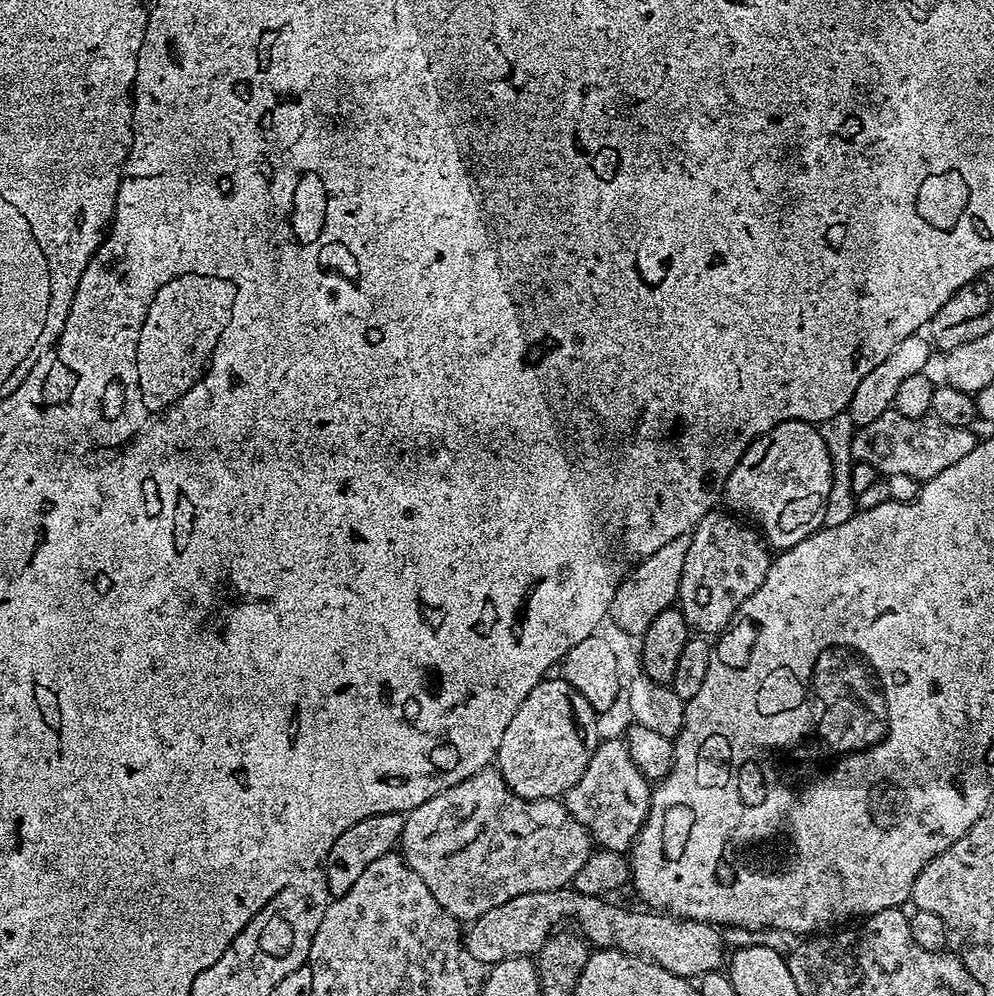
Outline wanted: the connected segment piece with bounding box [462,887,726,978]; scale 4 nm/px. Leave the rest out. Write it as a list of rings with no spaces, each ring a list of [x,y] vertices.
[[[571,887],[535,892],[534,894],[518,894],[518,898],[510,898],[510,902],[502,902],[502,906],[494,906],[494,910],[486,910],[477,920],[467,925],[462,936],[462,948],[469,957],[473,956],[483,966],[491,966],[498,962],[506,962],[515,956],[535,957],[553,930],[559,929],[563,920],[573,920],[581,936],[593,949],[617,948],[631,956],[641,956],[650,964],[658,965],[675,976],[699,978],[708,972],[719,972],[725,967],[724,940],[720,937],[721,929],[714,924],[703,924],[697,920],[681,920],[679,916],[661,914],[656,910],[640,910],[631,912],[620,904],[611,904],[608,898],[591,896],[573,891]]]

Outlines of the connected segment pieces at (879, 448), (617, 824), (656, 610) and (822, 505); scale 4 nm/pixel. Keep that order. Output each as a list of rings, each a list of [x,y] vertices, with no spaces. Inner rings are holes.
[[[889,410],[882,413],[880,417],[874,418],[874,422],[857,427],[856,436],[852,439],[852,459],[857,465],[869,464],[874,471],[881,472],[880,476],[884,478],[894,474],[906,474],[906,478],[914,478],[923,482],[934,478],[934,474],[942,474],[946,466],[954,466],[954,462],[966,458],[966,454],[970,454],[970,450],[974,450],[974,446],[978,443],[978,436],[974,433],[972,428],[950,426],[931,414],[915,420]]]
[[[604,738],[597,744],[582,778],[564,793],[562,803],[601,849],[624,854],[646,822],[648,809],[652,807],[652,788],[638,766],[634,766],[627,743],[623,739]]]
[[[690,535],[674,538],[674,542],[666,542],[662,550],[654,550],[650,558],[631,569],[620,583],[614,594],[610,620],[613,620],[626,635],[643,637],[650,622],[654,622],[654,618],[658,618],[662,610],[677,603],[682,582],[682,565],[686,563],[686,550],[690,550]]]
[[[787,420],[775,424],[766,435],[758,437],[745,452],[741,452],[738,466],[730,470],[730,478],[726,478],[724,483],[722,500],[729,504],[727,507],[733,513],[749,512],[757,520],[755,523],[759,531],[773,549],[787,550],[820,531],[831,485],[832,459],[830,450],[826,450],[826,442],[822,442],[819,427],[801,420]]]

